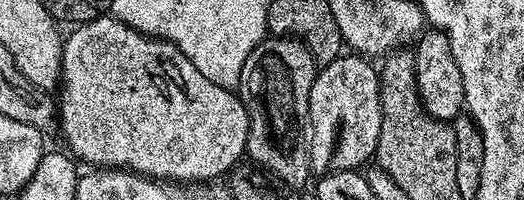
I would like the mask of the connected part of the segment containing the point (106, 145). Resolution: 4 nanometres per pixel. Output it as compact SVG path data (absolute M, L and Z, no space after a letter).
M96 16L88 22L78 23L70 35L66 35L63 44L63 77L61 89L57 94L57 126L63 129L63 138L67 141L66 149L80 163L88 162L91 168L126 168L136 174L152 180L170 180L175 184L207 184L212 180L226 175L240 165L241 159L247 152L247 141L249 140L249 112L245 108L243 99L239 97L234 89L226 86L213 84L213 80L205 80L197 68L172 42L164 38L153 38L149 34L142 34L127 23L114 16Z

